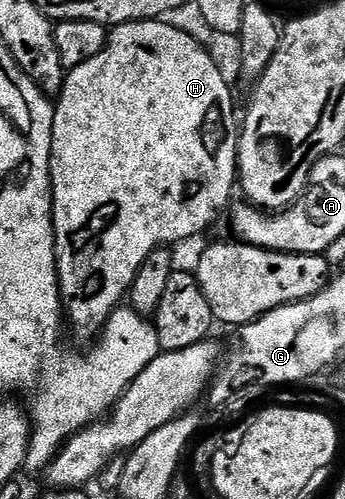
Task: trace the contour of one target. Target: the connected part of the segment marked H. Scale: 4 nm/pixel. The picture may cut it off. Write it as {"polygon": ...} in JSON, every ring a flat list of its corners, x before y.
{"polygon":[[161,18,158,20,139,20,138,22,130,22,129,24,117,24,109,31,108,43,104,45,103,52,99,52,94,58,90,58,90,62,82,62,80,68,71,69,70,74,65,75,64,90,62,98,57,99,54,104,52,113,52,149,50,150,50,178,52,179,52,221,54,222,54,234,56,235,56,273,60,279,60,290,64,301,64,311,70,317,70,328,76,332,80,332,80,336,84,340,88,340,92,335,95,337,98,332,98,326,103,325,107,317,111,316,113,311,121,307,120,292,128,294,131,290,132,283,135,280,137,268,140,268,144,260,148,258,152,251,161,246,176,246,183,236,196,236,200,232,200,228,204,228,208,224,208,220,212,220,216,216,216,212,220,212,224,208,224,203,232,196,232,188,234,192,234,128,232,132,232,88,228,84,224,84,224,72,220,68,216,68,216,64,212,60,208,60,208,56,204,52,200,52,200,48,196,44,192,44,192,40,188,36,184,36,184,32,180,28,168,28,169,21]]}

